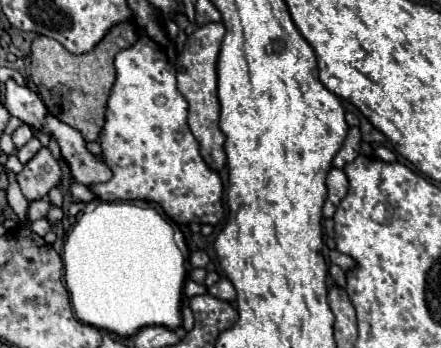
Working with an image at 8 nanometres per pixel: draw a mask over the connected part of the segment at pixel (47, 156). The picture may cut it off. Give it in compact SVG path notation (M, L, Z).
M43 147L25 167L17 173L17 183L25 195L25 199L41 199L49 193L51 187L57 187L63 173L59 161L51 155L47 147Z

